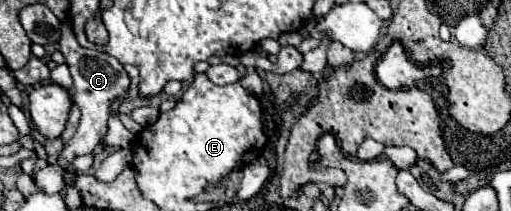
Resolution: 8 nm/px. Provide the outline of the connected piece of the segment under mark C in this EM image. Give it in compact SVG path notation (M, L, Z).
M62 24L58 44L60 44L60 52L66 58L70 74L74 78L74 86L76 86L74 102L80 108L82 116L80 116L80 124L78 124L74 136L64 144L58 160L54 164L46 164L46 166L42 166L40 170L34 172L34 186L42 194L56 194L56 192L60 192L62 186L64 186L64 170L72 164L72 160L76 156L82 156L82 154L92 154L92 150L96 148L96 144L100 142L100 138L108 130L108 126L106 126L106 120L110 116L108 106L118 96L124 96L128 92L128 88L130 88L130 78L124 72L124 66L116 58L112 58L112 56L108 56L104 52L88 50L88 48L78 46L78 42L74 38L74 32L72 32L72 28L68 24Z

